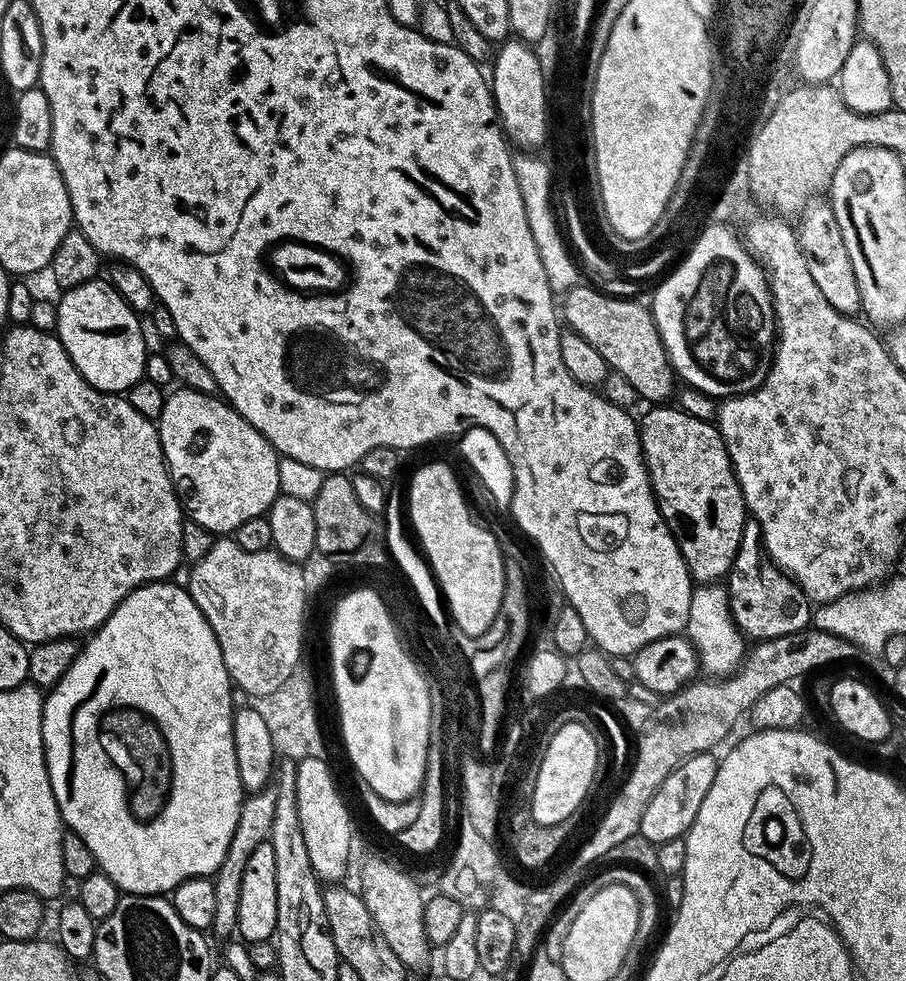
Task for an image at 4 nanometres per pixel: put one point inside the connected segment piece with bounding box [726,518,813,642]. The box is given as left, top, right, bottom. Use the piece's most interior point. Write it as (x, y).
(766, 603)

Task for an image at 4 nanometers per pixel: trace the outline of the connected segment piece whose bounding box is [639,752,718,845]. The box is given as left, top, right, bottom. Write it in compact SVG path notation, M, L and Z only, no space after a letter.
M703 752L697 756L686 758L658 786L654 798L646 806L642 814L639 835L645 836L652 844L679 840L688 835L694 818L698 818L698 810L702 810L702 801L714 782L714 774L718 774L718 760L712 752Z

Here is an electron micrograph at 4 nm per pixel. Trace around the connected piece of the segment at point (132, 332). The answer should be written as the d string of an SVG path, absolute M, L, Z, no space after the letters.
M103 279L88 280L77 288L67 289L56 304L55 335L60 337L66 354L82 374L84 381L100 392L113 394L127 393L138 381L145 379L144 332L140 329L141 317L115 291L112 285Z

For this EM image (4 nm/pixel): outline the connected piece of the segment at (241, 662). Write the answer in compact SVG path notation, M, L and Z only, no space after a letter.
M220 538L211 545L211 548L205 556L191 567L186 587L188 593L194 598L198 610L202 610L206 622L210 622L210 626L218 638L218 646L222 650L222 662L226 666L228 676L232 679L233 685L235 685L239 691L241 688L246 695L257 696L257 698L269 696L278 690L278 688L282 686L282 682L286 681L286 678L289 678L291 671L301 664L302 656L300 656L300 651L304 648L304 603L310 600L310 595L303 586L303 570L299 563L287 560L286 557L280 555L280 553L275 550L248 553L242 546L236 544L235 539Z

